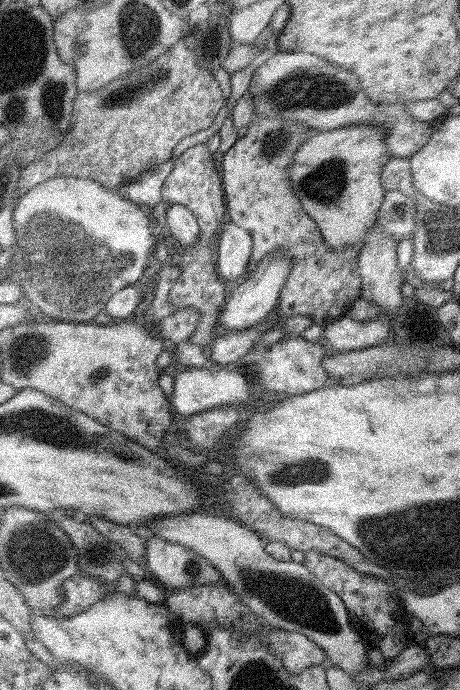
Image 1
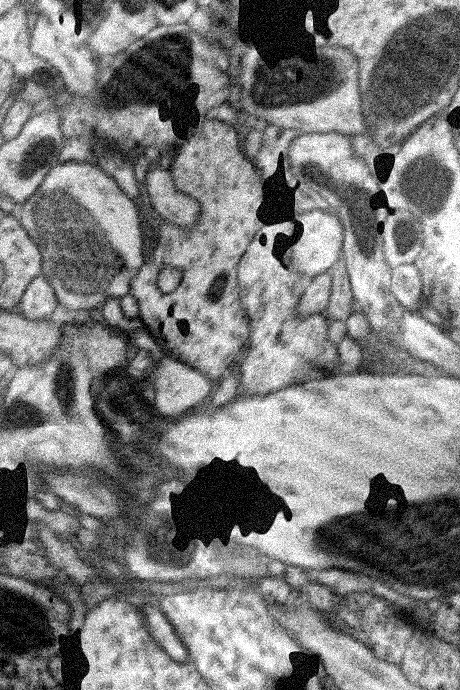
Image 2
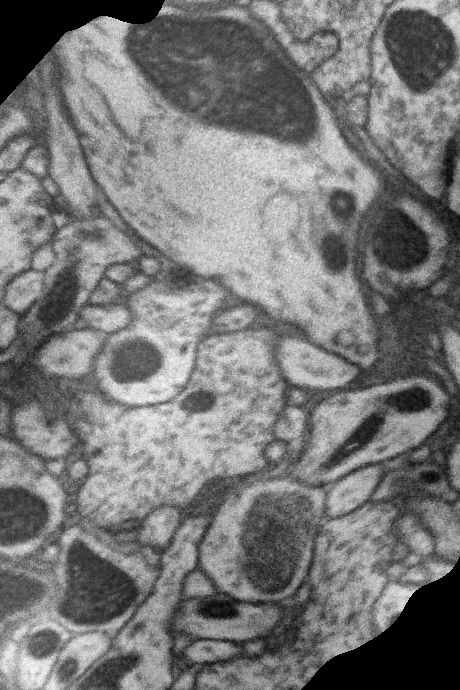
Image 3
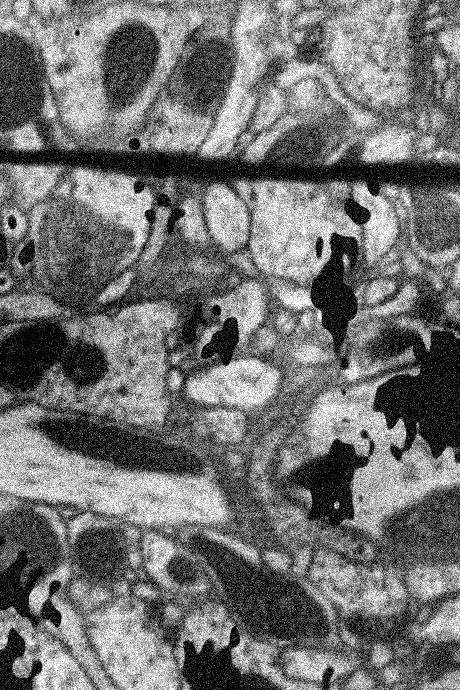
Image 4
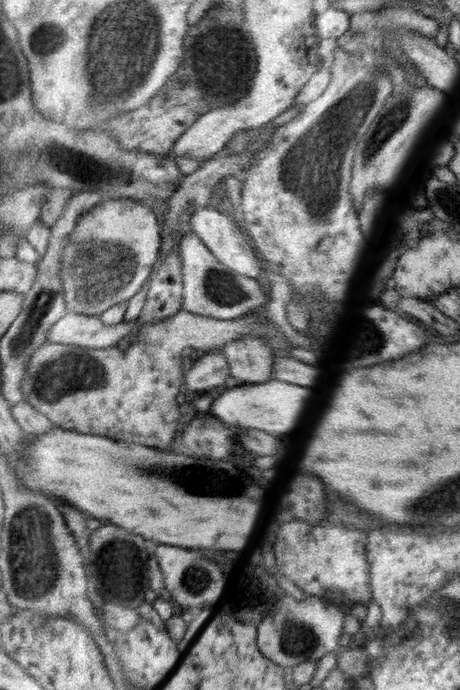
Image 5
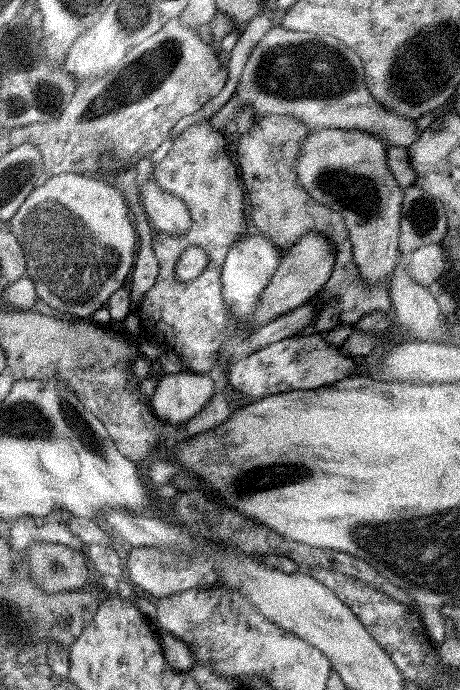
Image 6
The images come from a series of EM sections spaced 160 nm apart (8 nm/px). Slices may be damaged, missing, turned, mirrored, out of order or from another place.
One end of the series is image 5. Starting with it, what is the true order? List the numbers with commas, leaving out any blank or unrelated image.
5, 4, 1, 6, 2, 3

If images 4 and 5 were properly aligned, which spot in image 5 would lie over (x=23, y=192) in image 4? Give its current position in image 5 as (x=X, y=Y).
(x=34, y=221)

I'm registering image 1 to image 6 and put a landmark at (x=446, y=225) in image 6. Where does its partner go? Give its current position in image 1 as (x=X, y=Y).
(x=435, y=226)

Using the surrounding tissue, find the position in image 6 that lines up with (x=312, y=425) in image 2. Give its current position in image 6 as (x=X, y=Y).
(x=310, y=421)

